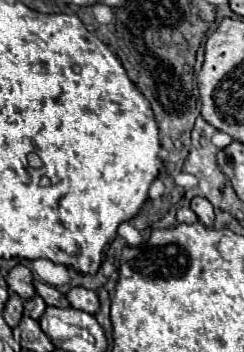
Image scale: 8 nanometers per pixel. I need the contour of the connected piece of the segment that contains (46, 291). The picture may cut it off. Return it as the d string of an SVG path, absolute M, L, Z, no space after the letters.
M36 281L34 287L36 287L36 293L46 301L46 305L68 307L68 299L66 299L64 293L60 293L56 287L52 287L52 285L48 285L48 283L42 283L42 281Z

